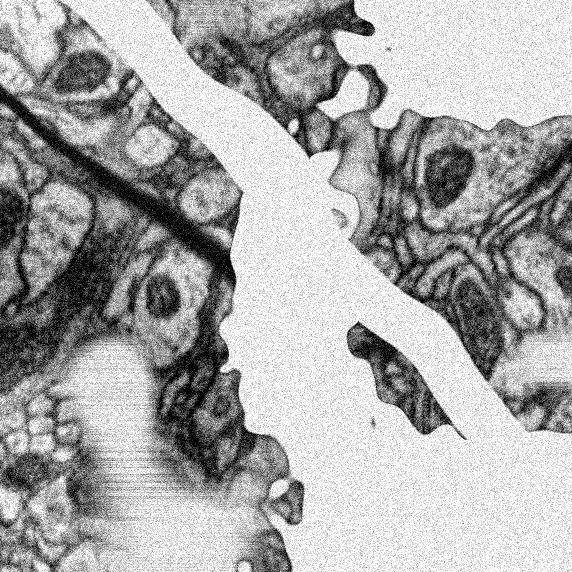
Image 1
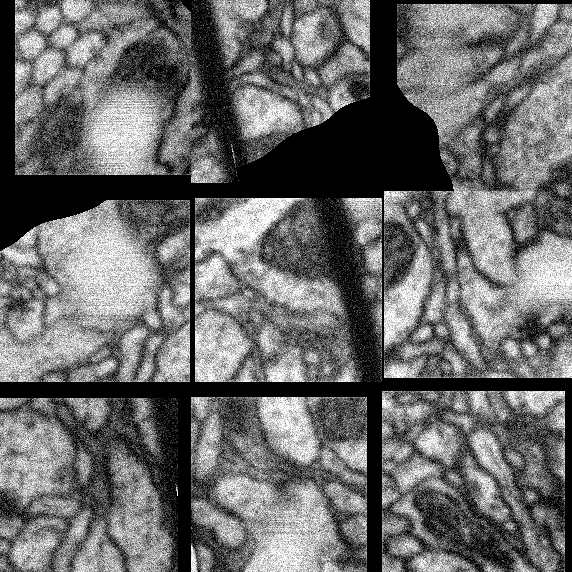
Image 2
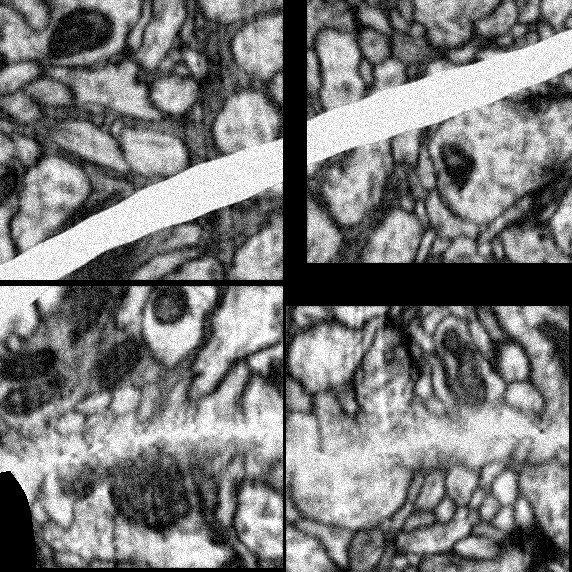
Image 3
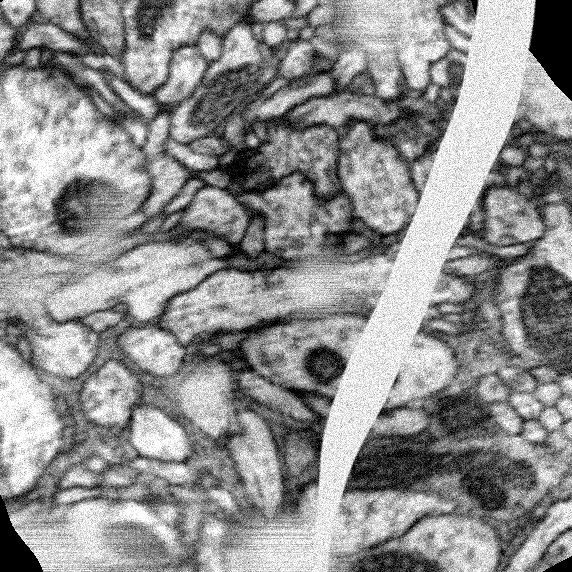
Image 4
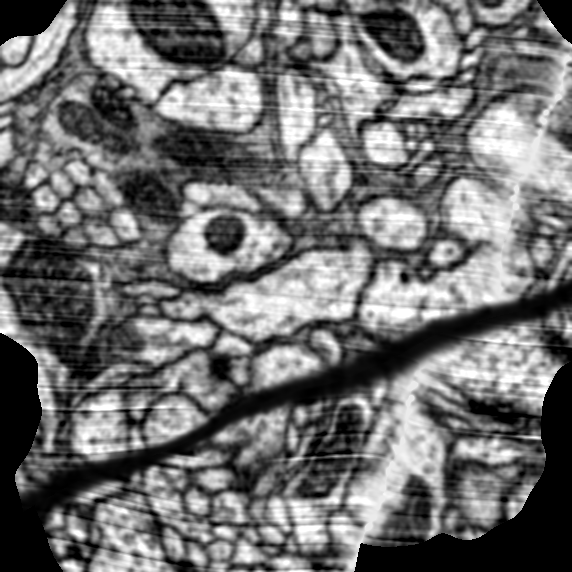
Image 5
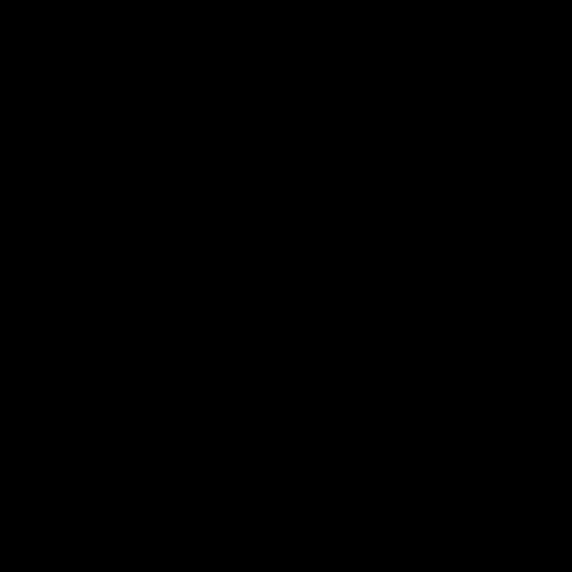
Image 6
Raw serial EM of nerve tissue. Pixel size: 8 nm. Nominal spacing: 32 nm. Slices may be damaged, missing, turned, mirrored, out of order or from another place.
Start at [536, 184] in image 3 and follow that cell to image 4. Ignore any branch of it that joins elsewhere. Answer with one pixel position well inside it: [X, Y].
[57, 192]

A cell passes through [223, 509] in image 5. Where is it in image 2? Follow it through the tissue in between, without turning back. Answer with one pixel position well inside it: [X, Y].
[415, 469]

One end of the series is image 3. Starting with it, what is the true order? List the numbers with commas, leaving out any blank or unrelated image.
3, 5, 1, 4, 2

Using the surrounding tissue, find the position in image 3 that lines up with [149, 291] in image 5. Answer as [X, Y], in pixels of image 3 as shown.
[178, 401]

